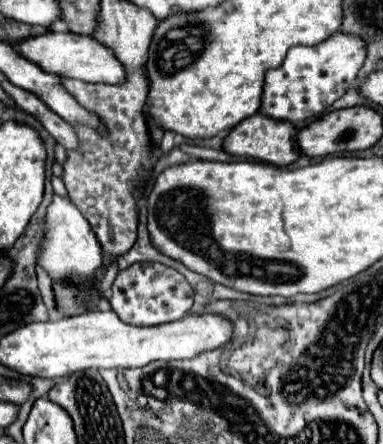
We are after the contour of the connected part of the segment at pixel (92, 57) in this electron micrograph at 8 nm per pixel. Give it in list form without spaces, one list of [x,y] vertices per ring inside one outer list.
[[[45,32],[41,36],[29,36],[17,42],[17,52],[25,56],[29,62],[43,68],[43,72],[61,76],[61,78],[75,78],[83,82],[105,82],[105,84],[119,84],[125,80],[125,68],[119,60],[115,60],[113,52],[99,44],[91,36],[79,36],[71,32]]]

